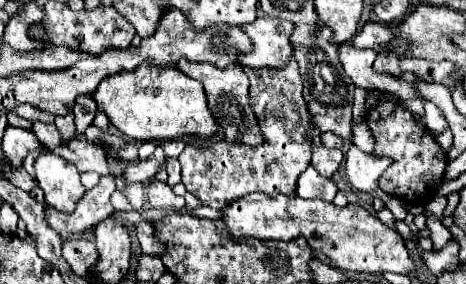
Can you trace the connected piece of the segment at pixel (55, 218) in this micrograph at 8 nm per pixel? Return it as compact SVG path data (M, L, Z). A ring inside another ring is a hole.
M102 177L92 191L86 191L74 213L66 215L52 207L46 207L44 219L62 239L84 239L88 229L94 229L100 221L112 215L114 207L110 203L110 195L114 189L114 177Z

